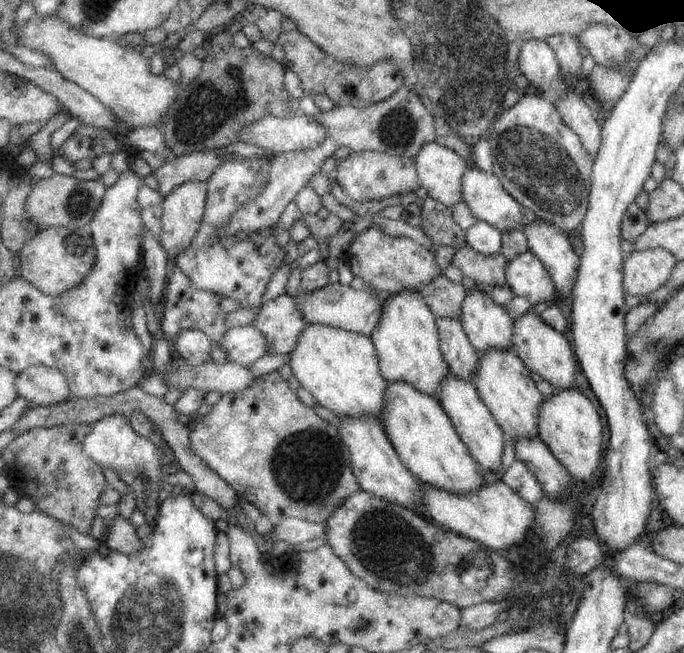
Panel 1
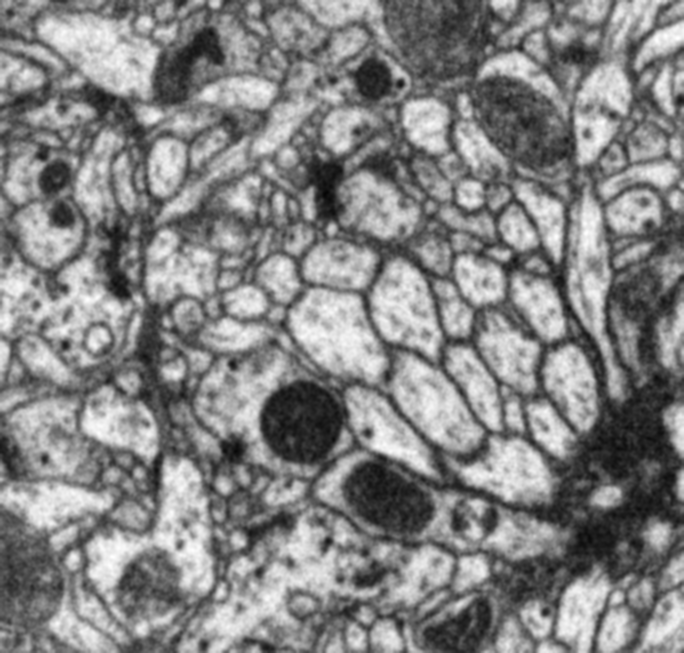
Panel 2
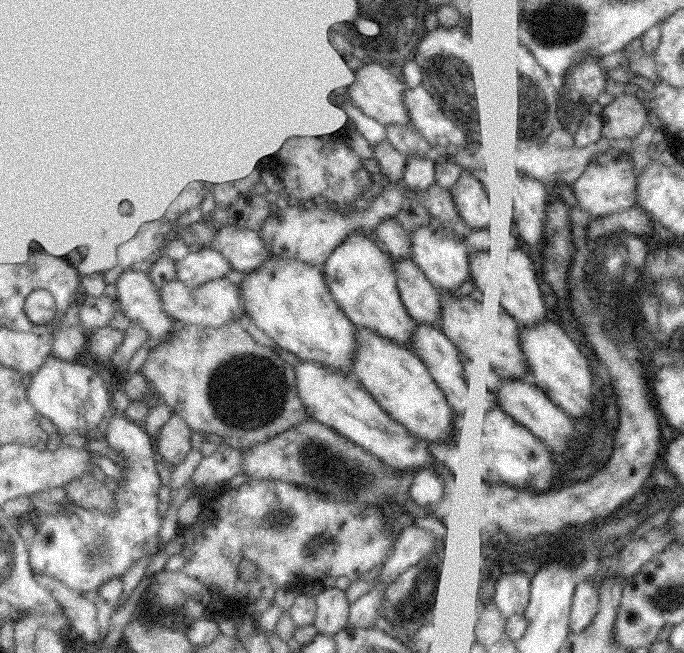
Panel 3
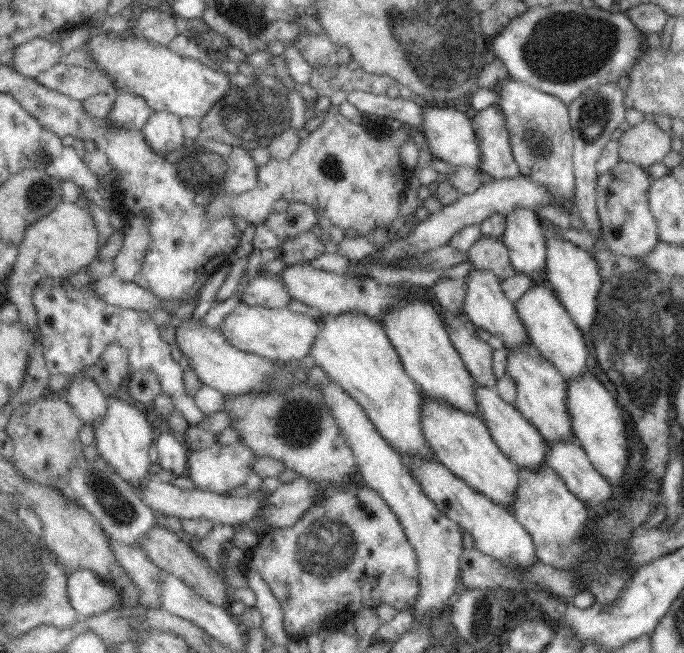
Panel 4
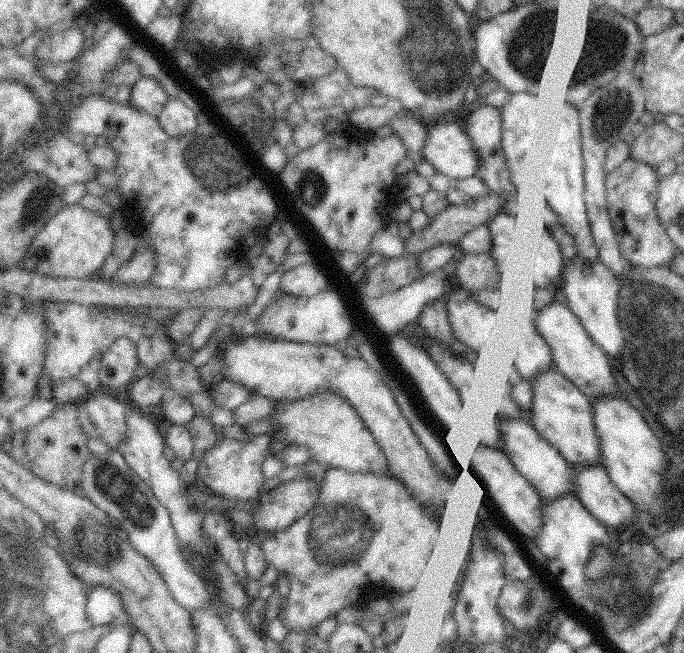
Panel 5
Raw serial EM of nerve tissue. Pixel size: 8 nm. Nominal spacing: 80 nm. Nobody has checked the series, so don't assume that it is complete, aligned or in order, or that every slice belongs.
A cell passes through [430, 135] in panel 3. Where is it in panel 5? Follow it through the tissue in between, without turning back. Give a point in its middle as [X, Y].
[485, 123]

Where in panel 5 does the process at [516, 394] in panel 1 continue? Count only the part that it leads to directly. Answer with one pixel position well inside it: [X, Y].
[565, 416]

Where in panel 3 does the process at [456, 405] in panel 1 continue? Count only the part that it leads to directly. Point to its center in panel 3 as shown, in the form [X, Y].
[440, 353]

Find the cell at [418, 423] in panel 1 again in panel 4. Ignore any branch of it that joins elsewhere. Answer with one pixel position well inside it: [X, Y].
[460, 440]

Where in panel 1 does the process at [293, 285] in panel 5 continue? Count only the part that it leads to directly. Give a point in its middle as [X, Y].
[245, 345]

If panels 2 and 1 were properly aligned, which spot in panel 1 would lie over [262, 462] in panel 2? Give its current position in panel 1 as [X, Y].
[265, 503]

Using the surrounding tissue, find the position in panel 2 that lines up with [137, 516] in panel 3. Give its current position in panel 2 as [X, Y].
[185, 547]

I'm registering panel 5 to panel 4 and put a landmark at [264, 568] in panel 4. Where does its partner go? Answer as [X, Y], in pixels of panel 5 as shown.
[277, 561]

